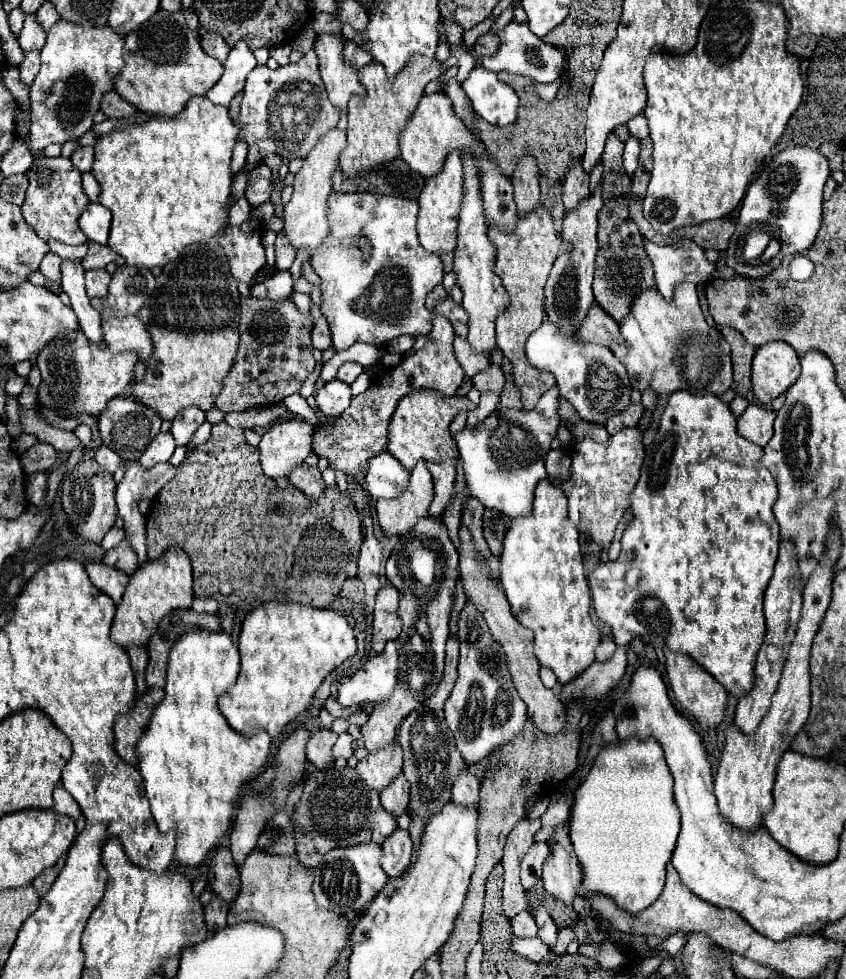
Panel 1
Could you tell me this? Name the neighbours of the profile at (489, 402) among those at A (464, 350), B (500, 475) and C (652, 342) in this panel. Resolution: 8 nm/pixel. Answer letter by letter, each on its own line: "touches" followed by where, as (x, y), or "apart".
A: apart
B: touches (481, 421)
C: apart

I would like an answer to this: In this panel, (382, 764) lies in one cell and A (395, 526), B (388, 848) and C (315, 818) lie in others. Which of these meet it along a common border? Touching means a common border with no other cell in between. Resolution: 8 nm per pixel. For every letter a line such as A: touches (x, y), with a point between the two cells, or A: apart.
A: apart
B: apart
C: touches (364, 782)

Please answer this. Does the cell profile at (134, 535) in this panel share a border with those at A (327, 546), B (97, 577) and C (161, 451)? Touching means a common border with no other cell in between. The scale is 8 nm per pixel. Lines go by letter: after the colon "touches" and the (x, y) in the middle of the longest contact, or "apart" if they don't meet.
A: touches (145, 537)
B: apart
C: touches (152, 466)

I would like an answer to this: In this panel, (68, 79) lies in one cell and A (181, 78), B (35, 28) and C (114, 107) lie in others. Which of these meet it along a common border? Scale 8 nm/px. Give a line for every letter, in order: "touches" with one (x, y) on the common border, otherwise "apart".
A: touches (123, 62)
B: touches (44, 42)
C: touches (101, 98)

